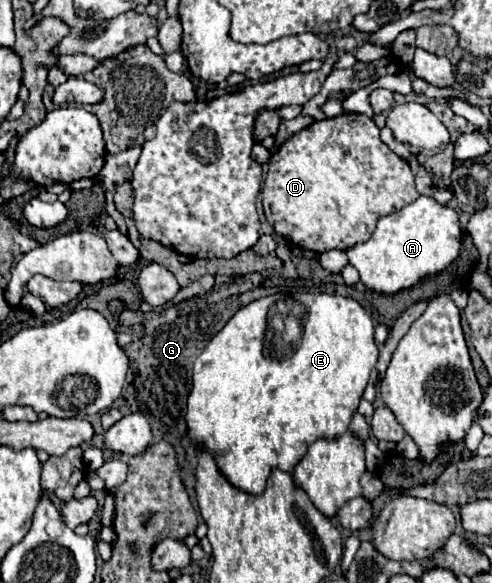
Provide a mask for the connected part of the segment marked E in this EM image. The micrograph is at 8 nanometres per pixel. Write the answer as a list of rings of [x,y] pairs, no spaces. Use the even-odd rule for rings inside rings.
[[[324,292],[294,294],[294,296],[272,294],[272,296],[258,298],[258,300],[250,302],[248,306],[242,306],[228,320],[228,324],[208,342],[208,346],[202,350],[202,354],[194,362],[194,376],[192,376],[194,386],[192,386],[192,392],[188,396],[188,412],[186,412],[186,422],[188,422],[192,442],[198,448],[204,448],[214,456],[218,468],[222,470],[222,474],[228,478],[230,484],[234,484],[236,488],[240,488],[248,494],[260,494],[260,492],[264,492],[264,484],[266,484],[266,478],[268,478],[272,468],[292,472],[294,466],[304,458],[306,450],[310,448],[310,444],[314,440],[336,438],[348,428],[352,414],[356,412],[358,402],[362,398],[362,392],[368,384],[370,372],[376,366],[376,360],[378,360],[378,346],[374,342],[374,324],[372,324],[372,318],[366,314],[366,310],[356,300],[336,296],[336,294],[324,294]]]

